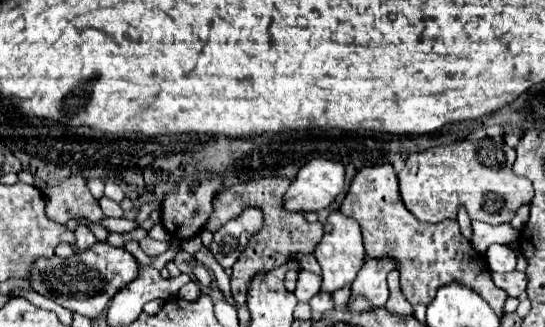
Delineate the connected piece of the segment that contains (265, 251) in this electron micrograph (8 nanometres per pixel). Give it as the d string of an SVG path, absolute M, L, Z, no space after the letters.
M268 177L268 179L258 179L258 181L252 181L252 183L244 183L244 185L224 189L214 201L214 213L206 223L208 231L216 231L222 223L236 219L248 207L258 207L264 215L262 229L256 235L252 235L246 249L240 253L238 261L232 267L232 271L234 271L232 277L230 277L232 297L238 305L246 303L248 283L258 271L266 273L274 267L284 265L288 261L288 255L292 255L292 253L312 253L322 239L322 225L320 223L308 223L302 213L290 213L282 207L282 197L284 197L284 191L288 187L290 187L288 179Z

